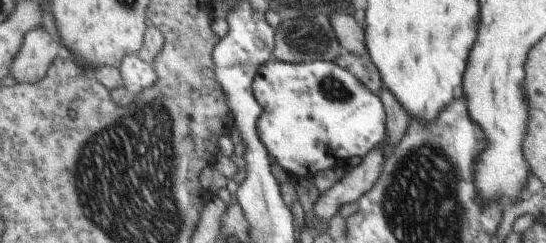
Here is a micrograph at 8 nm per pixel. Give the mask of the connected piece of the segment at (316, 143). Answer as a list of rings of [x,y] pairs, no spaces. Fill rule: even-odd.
[[[272,58],[259,68],[252,86],[255,101],[263,109],[257,126],[259,137],[275,162],[292,178],[304,178],[304,150],[308,146],[316,148],[314,154],[318,154],[318,158],[330,158],[332,154],[336,160],[346,160],[352,156],[366,156],[386,138],[386,110],[381,98],[332,61],[288,63]]]

